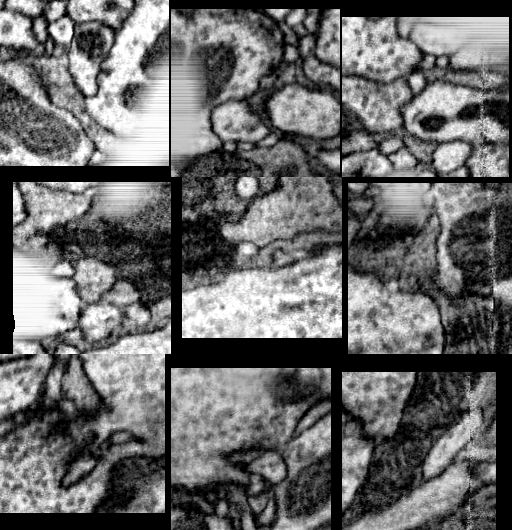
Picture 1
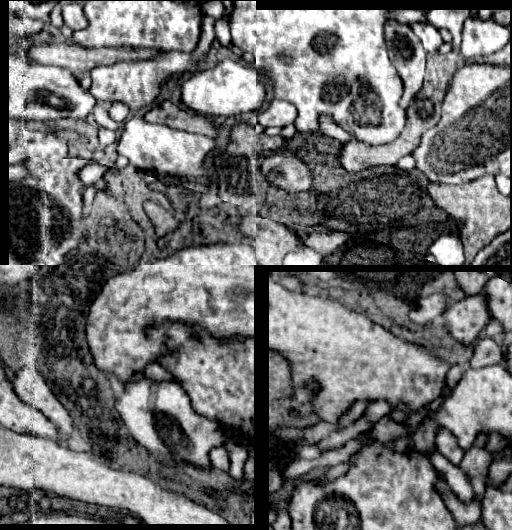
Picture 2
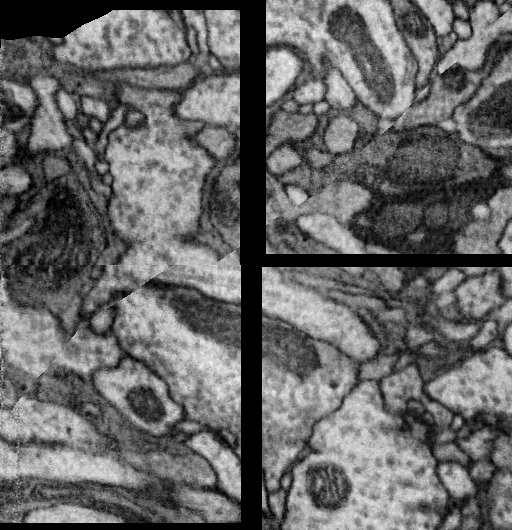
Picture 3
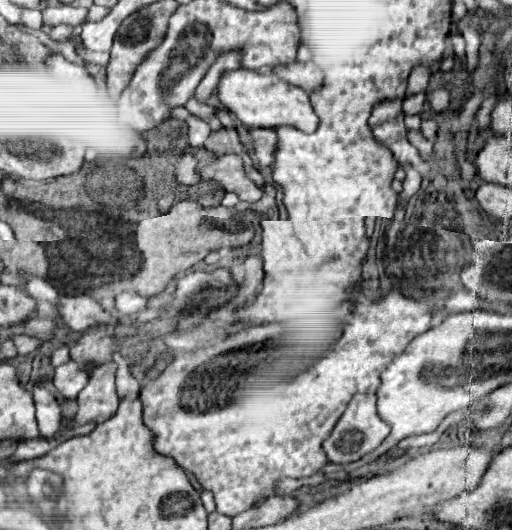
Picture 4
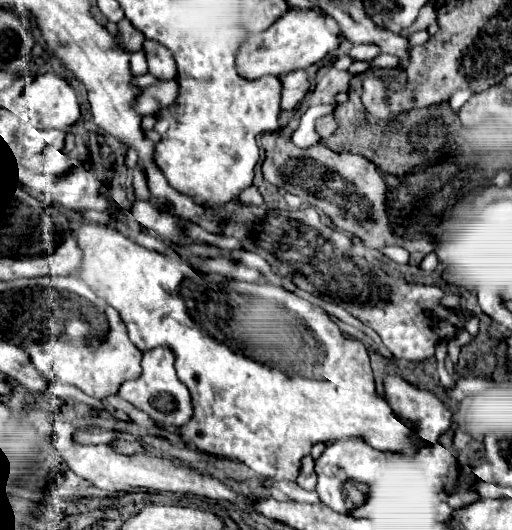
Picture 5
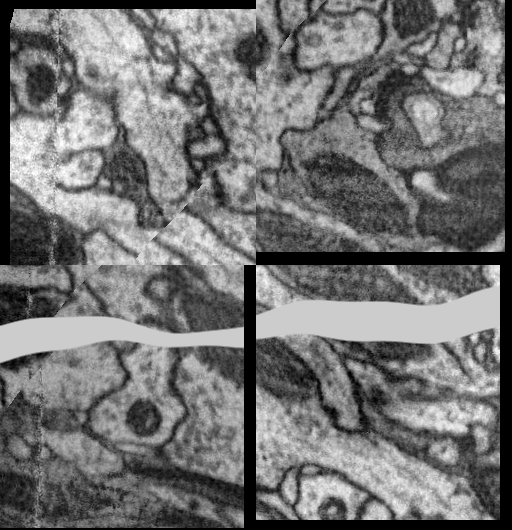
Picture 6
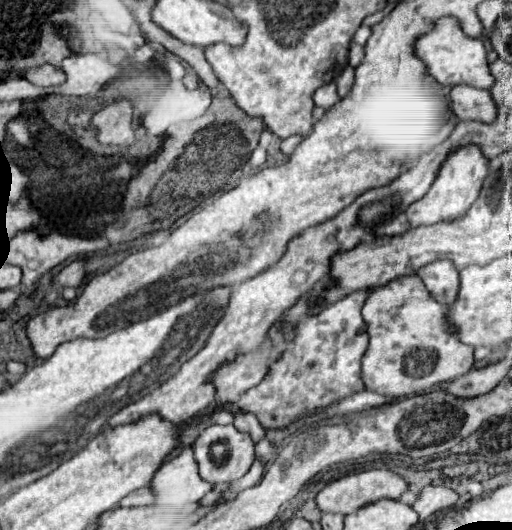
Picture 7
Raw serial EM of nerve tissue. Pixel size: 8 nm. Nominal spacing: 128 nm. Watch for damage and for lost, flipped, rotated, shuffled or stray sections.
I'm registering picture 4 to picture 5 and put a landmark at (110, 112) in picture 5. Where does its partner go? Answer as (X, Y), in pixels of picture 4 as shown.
(425, 157)

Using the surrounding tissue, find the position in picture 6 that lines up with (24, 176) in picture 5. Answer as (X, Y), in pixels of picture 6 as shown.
(34, 199)

